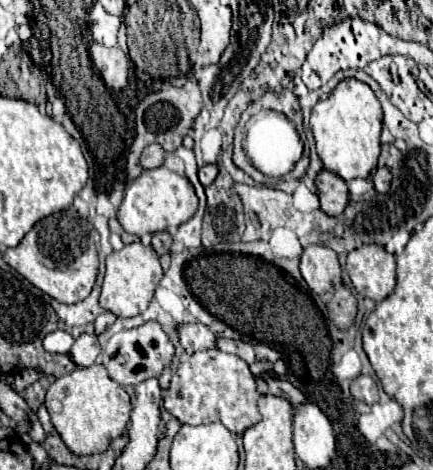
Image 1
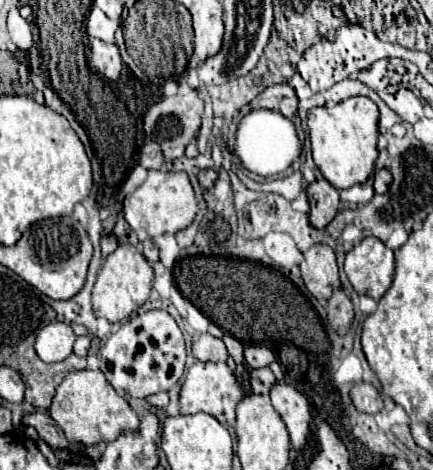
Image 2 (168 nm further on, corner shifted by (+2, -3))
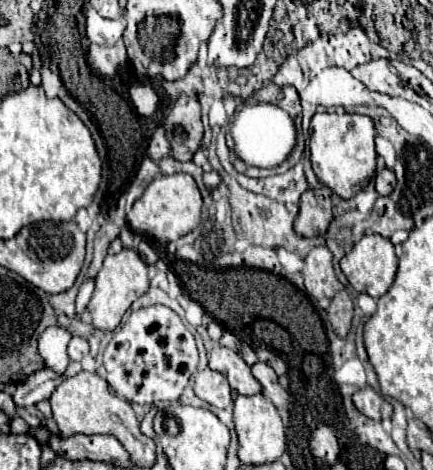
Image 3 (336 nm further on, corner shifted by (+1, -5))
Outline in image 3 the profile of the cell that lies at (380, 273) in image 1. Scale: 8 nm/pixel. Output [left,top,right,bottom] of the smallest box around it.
[340,235,398,297]

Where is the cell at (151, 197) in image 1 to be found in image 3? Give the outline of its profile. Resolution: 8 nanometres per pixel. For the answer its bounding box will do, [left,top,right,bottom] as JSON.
[128,173,202,241]

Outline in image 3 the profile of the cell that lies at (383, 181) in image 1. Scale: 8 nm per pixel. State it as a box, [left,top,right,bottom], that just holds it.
[376,169,396,195]

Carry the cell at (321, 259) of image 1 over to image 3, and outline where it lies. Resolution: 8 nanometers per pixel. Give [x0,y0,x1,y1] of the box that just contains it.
[302,245,342,299]

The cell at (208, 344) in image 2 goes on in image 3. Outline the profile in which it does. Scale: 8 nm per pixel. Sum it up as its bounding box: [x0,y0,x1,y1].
[208,345,262,395]

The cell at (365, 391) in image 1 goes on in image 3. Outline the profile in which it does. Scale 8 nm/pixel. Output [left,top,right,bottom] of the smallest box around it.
[354,387,392,423]

